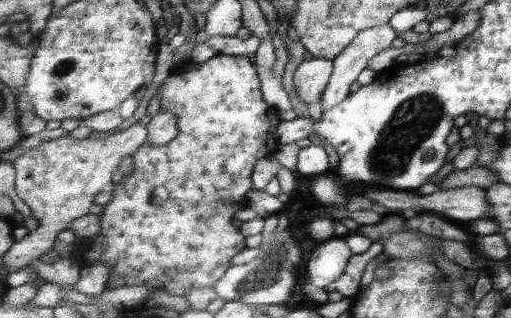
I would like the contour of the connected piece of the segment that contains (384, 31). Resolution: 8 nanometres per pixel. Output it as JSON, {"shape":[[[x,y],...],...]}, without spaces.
{"shape":[[[390,24],[368,28],[335,60],[333,74],[328,90],[324,95],[324,110],[340,107],[353,93],[353,86],[359,82],[361,74],[384,50],[392,46],[399,32]]]}

